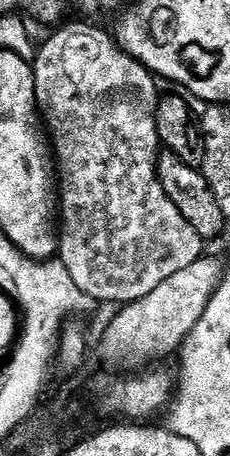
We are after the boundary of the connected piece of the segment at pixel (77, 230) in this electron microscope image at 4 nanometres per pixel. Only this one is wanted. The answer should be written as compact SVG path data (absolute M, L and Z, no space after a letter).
M73 21L70 25L62 24L58 33L53 33L45 41L45 46L38 48L35 60L32 62L35 75L35 91L37 92L37 107L43 114L44 124L47 126L48 136L51 138L51 152L55 158L55 173L59 178L59 259L67 267L71 279L75 279L75 287L92 297L94 302L117 301L128 303L143 299L143 295L151 295L159 283L171 279L183 267L191 267L203 255L203 242L199 235L195 235L195 227L179 215L179 207L167 199L167 191L163 191L161 181L157 177L157 159L162 148L157 134L157 93L158 82L154 74L145 66L139 64L133 57L128 57L120 45L117 44L112 32L104 33L97 25L88 25L85 21Z

